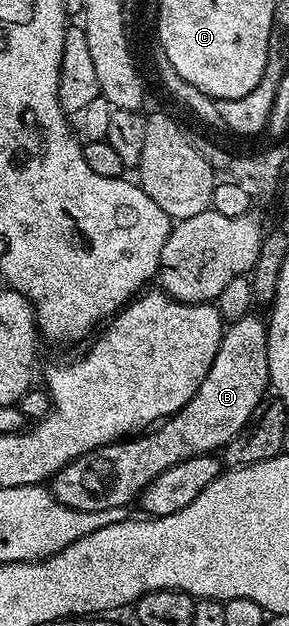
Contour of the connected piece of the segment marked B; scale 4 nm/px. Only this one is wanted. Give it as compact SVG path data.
M257 313L232 320L224 328L221 348L215 353L215 361L211 361L211 369L207 369L207 377L203 377L203 385L199 385L195 397L191 397L183 409L136 437L108 443L106 447L83 453L83 457L75 457L75 461L63 465L51 480L53 496L71 509L128 508L129 503L136 504L143 489L147 489L159 473L171 469L171 465L179 465L179 461L196 455L220 452L231 437L247 425L251 413L255 413L270 390L268 340L266 320L262 316L260 319Z

